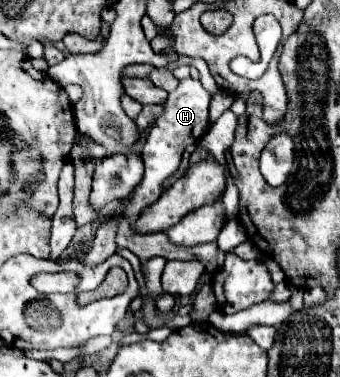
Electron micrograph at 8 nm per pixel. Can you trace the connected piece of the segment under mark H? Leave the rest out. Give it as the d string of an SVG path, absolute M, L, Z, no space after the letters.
M193 78L181 80L179 86L169 94L169 98L165 102L165 110L151 126L149 136L143 146L141 158L145 164L145 176L143 176L141 184L135 188L131 202L127 202L127 216L131 218L131 222L133 222L133 218L137 218L141 214L143 208L151 206L161 196L163 182L179 168L183 150L189 144L197 144L199 138L205 134L207 118L209 118L209 102L211 102L209 92L205 92L201 82L193 80Z

